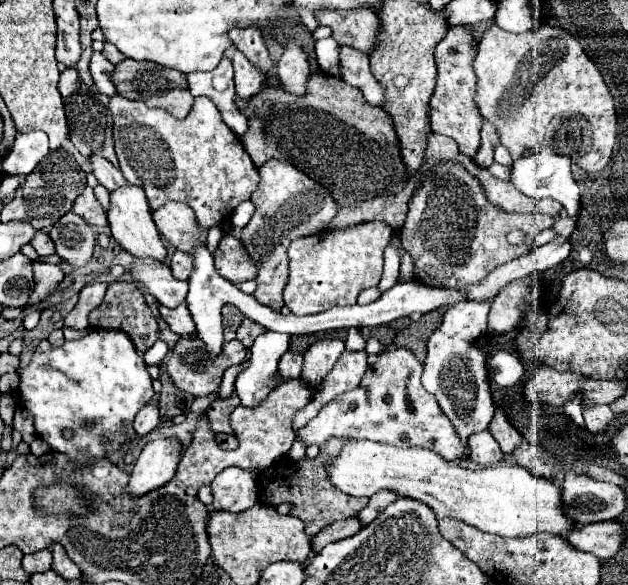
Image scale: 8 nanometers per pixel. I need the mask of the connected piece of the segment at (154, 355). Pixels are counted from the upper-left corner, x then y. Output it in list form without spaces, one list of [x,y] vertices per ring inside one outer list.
[[[159,339],[159,341],[145,353],[145,363],[147,363],[147,365],[161,365],[161,363],[163,363],[163,357],[167,355],[167,351],[169,351],[167,343]]]

